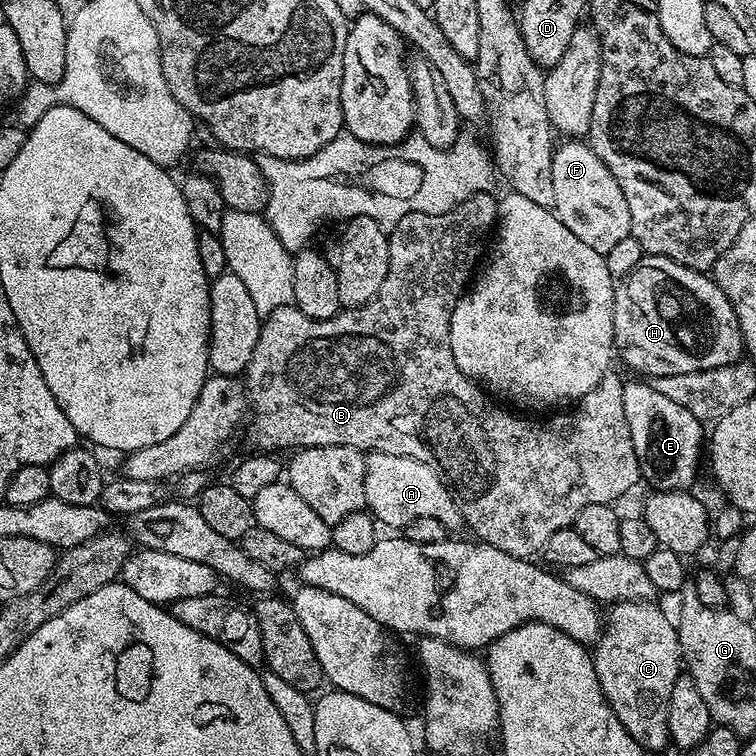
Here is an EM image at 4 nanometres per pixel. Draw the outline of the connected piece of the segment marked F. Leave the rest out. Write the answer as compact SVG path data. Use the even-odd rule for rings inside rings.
M568 138L555 149L553 172L555 199L553 209L570 234L586 242L590 250L608 252L622 238L631 236L630 206L626 206L626 194L610 174L606 162L594 154L594 150L583 139Z

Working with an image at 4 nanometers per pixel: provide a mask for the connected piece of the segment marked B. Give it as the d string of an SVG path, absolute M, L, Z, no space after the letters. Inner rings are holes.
M479 192L470 198L466 198L458 206L454 206L450 211L442 214L422 214L421 212L411 212L406 214L399 222L398 226L390 229L388 238L388 269L386 270L386 282L382 282L382 286L378 290L378 294L370 302L366 302L357 308L346 308L336 313L334 318L329 320L311 320L306 318L306 314L302 314L302 310L298 310L292 304L282 306L278 310L274 310L270 315L263 317L260 333L257 336L257 344L250 354L249 362L242 371L242 383L246 389L246 400L256 413L251 413L250 424L252 420L252 440L257 444L257 449L260 450L276 450L272 448L288 448L302 449L313 448L314 446L330 446L331 444L348 444L351 448L359 448L361 452L367 454L369 452L381 452L382 454L398 454L406 458L418 458L418 462L426 462L426 466L430 466L430 470L434 470L434 474L438 474L438 478L442 478L442 482L452 492L453 498L456 500L456 505L460 507L460 514L465 525L469 524L472 527L471 535L477 541L494 546L498 550L506 550L506 554L511 556L522 556L525 558L536 558L541 555L546 546L546 542L550 538L550 534L554 534L554 530L562 530L563 528L571 528L576 523L578 518L578 510L582 510L586 506L594 506L595 504L611 504L617 503L616 499L619 496L624 496L636 483L641 483L642 477L640 475L640 467L638 466L638 454L634 454L634 442L630 438L630 422L626 422L626 406L622 403L622 394L624 393L624 386L626 383L625 377L622 378L616 373L616 370L610 370L598 382L598 386L594 386L594 390L590 390L590 394L586 394L582 399L575 401L567 410L556 410L551 413L549 420L527 420L524 416L515 416L512 412L507 412L504 408L499 408L496 404L491 404L489 393L477 381L469 380L466 374L462 374L462 370L458 370L458 362L454 362L454 350L450 350L450 314L454 310L454 306L464 295L466 289L469 287L470 281L473 279L472 271L481 263L480 251L484 248L484 239L489 239L490 233L495 229L498 221L496 218L496 206L498 200L491 192Z

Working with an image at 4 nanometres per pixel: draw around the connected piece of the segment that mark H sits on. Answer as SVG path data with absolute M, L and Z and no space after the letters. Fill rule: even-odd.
M645 255L644 259L640 261L640 265L616 284L616 293L614 294L614 348L619 359L621 356L634 371L641 372L644 375L641 377L651 378L665 376L666 374L690 374L690 370L710 370L718 366L733 364L734 361L741 359L744 352L744 343L738 326L738 318L734 314L734 306L730 306L726 294L722 294L722 290L716 285L711 275L696 272L692 268L682 266L665 256Z

